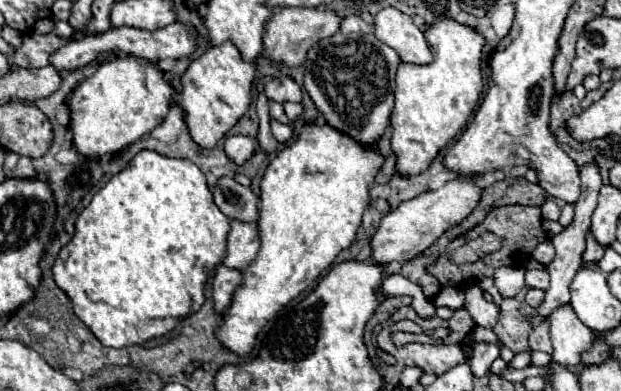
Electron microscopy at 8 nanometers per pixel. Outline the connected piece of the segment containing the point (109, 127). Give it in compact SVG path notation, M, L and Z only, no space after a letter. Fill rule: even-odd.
M122 56L122 58L100 64L98 70L90 78L84 78L72 90L72 96L68 98L70 130L72 130L72 142L74 142L76 152L80 156L100 160L106 154L116 154L116 152L124 150L126 146L134 144L142 136L150 134L166 118L170 104L172 104L172 94L174 94L174 90L164 80L164 74L146 60L140 60L134 56Z

